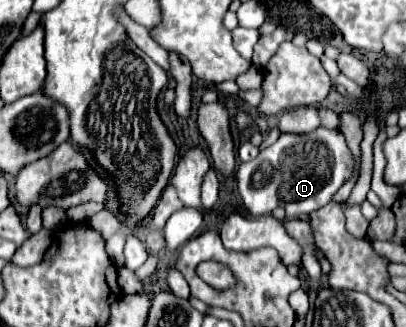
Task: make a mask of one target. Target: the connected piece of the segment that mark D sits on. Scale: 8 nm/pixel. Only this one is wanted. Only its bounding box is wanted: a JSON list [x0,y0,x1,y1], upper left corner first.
[237,128,353,220]

